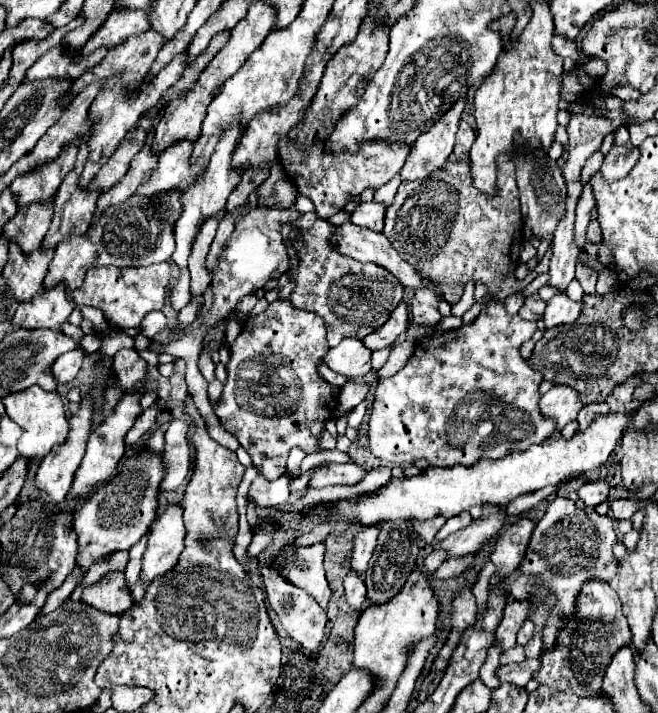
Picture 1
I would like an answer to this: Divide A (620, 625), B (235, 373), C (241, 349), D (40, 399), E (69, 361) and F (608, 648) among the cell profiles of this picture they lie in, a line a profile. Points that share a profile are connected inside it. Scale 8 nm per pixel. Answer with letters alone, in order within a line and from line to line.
A F
B C
D
E

